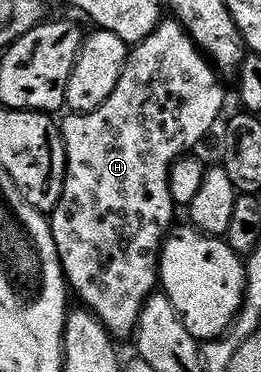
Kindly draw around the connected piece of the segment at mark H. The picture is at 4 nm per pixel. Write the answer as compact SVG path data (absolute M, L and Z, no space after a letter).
M167 16L164 17L160 22L155 25L153 32L149 32L149 36L145 36L145 40L134 43L127 51L127 59L123 65L123 71L121 76L117 76L117 84L113 84L113 92L109 92L109 96L105 96L105 100L101 104L97 104L97 108L93 108L88 114L81 114L78 112L67 112L62 115L64 118L61 118L59 122L59 134L63 138L63 147L65 148L65 180L63 181L63 187L61 188L61 196L57 200L57 204L49 211L49 225L51 227L51 235L53 236L53 244L57 248L57 256L59 257L59 266L63 269L63 277L70 289L73 291L74 297L75 294L80 298L82 305L86 309L90 310L92 314L98 318L99 323L103 325L113 335L116 339L123 338L132 333L139 319L139 313L141 308L145 304L145 300L150 296L151 293L156 289L157 283L159 281L159 255L161 253L161 247L169 233L172 229L173 221L171 222L171 217L174 216L175 210L177 210L177 203L173 200L173 196L169 192L169 172L171 171L171 163L175 161L176 158L181 154L185 154L196 149L195 145L198 144L199 138L203 138L211 130L211 125L219 118L219 109L223 106L223 86L219 83L220 75L217 73L214 66L211 64L211 59L207 57L206 54L200 50L199 45L194 42L187 34L187 29L181 25L181 23L175 21L174 17Z

